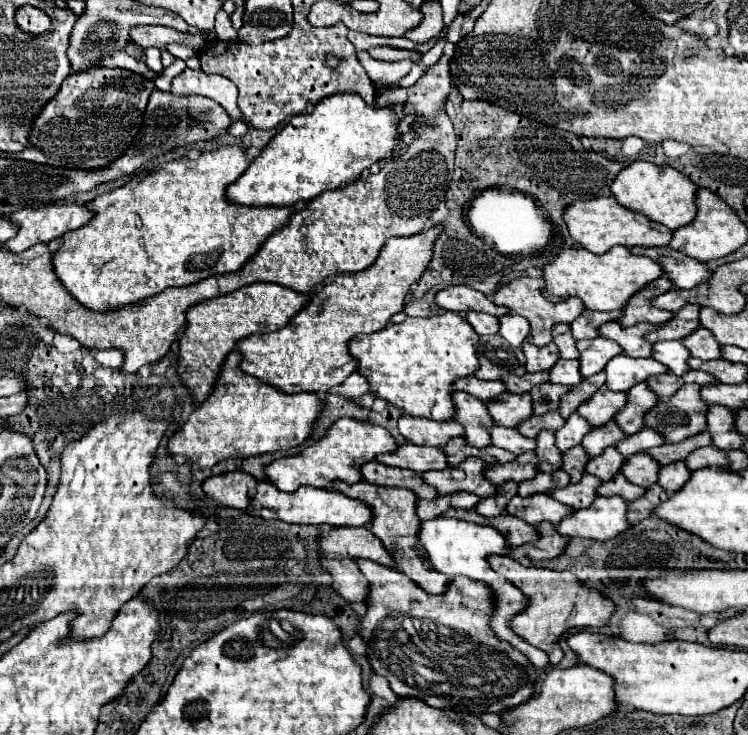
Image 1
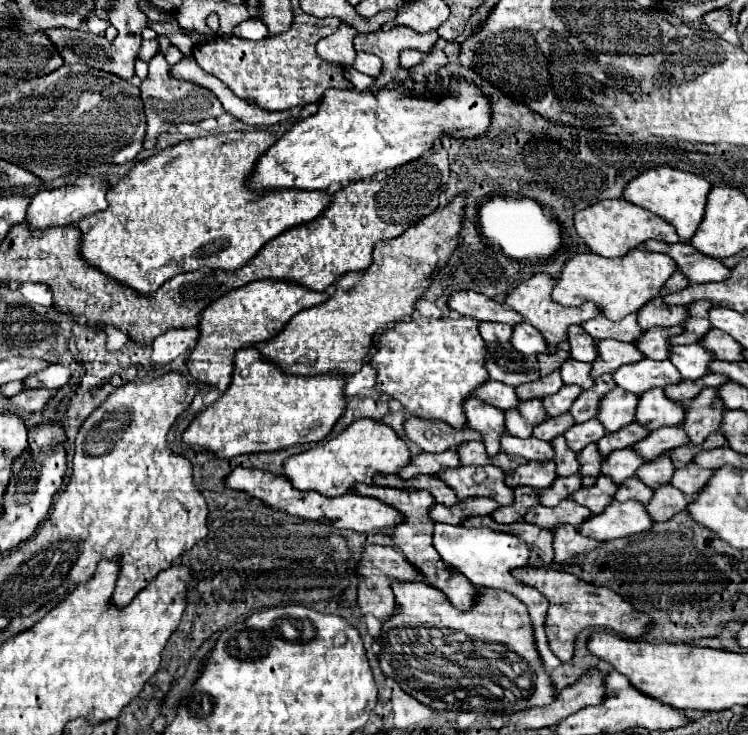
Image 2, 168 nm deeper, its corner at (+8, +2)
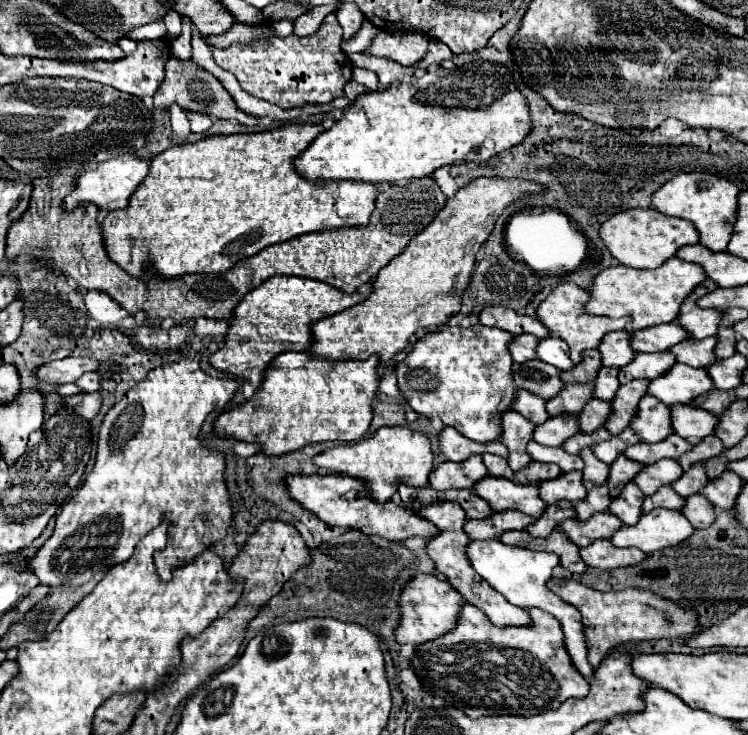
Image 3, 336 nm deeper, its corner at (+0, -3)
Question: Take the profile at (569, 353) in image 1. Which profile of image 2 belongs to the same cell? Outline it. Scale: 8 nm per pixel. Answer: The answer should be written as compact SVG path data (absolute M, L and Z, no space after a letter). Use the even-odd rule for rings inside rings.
M580 326L568 328L568 344L570 344L570 356L574 360L592 362L596 358L596 340L592 340Z

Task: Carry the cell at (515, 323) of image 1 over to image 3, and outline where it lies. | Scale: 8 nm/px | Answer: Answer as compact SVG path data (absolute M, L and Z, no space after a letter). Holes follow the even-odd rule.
M560 337L542 339L536 351L538 351L538 359L542 359L542 361L546 361L546 363L562 369L562 371L576 367L576 363L572 363L572 359L570 359L568 345Z

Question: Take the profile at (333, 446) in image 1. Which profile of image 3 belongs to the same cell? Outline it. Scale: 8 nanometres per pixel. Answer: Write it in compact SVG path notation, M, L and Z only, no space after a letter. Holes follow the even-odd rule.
M382 427L370 439L326 449L314 457L314 463L320 467L320 473L344 473L364 479L366 491L372 493L376 501L386 503L396 493L398 485L428 487L428 477L434 469L434 453L430 449L430 439L424 433L410 427Z

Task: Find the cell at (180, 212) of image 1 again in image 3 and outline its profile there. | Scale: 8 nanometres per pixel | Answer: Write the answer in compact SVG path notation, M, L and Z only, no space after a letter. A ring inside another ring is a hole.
M286 125L262 133L212 135L158 153L152 159L148 177L130 197L128 207L108 213L102 221L104 243L110 259L134 277L140 277L146 267L152 267L166 279L186 273L224 273L240 259L252 257L272 243L282 243L322 229L364 227L378 197L374 183L310 181L294 167L294 159L322 131L322 125Z

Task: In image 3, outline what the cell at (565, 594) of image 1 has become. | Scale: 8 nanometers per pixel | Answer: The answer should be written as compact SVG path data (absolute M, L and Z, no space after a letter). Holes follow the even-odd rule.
M552 579L548 587L564 601L574 605L582 613L584 621L584 633L588 643L588 661L592 665L600 665L606 655L622 645L622 643L636 643L636 641L656 641L656 639L678 639L678 637L690 637L698 631L698 615L694 611L686 611L672 603L670 599L664 599L652 591L646 589L624 589L624 591L610 591L602 593L596 589L590 589L578 581L558 581ZM676 605L676 615L672 617L668 613L668 607Z

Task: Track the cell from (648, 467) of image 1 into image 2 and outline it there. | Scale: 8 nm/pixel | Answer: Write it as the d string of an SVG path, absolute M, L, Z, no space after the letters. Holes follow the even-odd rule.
M658 456L650 462L644 462L644 468L640 468L640 472L636 472L636 478L640 478L648 488L656 490L658 486L670 482L674 474L674 466L670 462L668 456Z

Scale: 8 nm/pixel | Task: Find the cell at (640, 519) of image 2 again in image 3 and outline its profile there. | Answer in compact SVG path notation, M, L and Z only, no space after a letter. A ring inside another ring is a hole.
M652 509L642 515L638 525L624 525L610 539L618 547L638 547L644 553L656 553L680 545L694 533L694 527L680 511Z

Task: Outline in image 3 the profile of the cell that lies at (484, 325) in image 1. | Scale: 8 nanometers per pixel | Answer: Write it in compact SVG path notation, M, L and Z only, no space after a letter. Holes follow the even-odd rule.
M518 335L518 337L514 337L514 341L510 343L512 359L516 363L526 363L530 359L536 359L536 341L540 341L540 339L532 337L532 335Z

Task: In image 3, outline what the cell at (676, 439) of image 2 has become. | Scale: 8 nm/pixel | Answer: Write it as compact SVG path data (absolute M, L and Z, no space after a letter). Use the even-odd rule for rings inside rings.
M712 435L712 437L706 437L706 441L704 441L704 443L696 445L692 451L688 451L688 455L684 453L682 457L678 457L678 461L680 461L680 465L684 467L684 471L688 471L694 463L708 461L708 459L716 457L716 455L718 455L718 453L722 453L722 451L724 451L722 441L720 441L720 439L716 439L716 437Z

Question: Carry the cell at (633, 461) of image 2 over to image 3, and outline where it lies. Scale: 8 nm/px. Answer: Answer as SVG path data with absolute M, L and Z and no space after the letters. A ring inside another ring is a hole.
M662 459L654 465L646 465L642 469L640 475L636 475L634 483L646 493L652 495L656 493L656 489L660 489L662 485L672 485L676 479L682 477L682 467L678 463L678 459Z

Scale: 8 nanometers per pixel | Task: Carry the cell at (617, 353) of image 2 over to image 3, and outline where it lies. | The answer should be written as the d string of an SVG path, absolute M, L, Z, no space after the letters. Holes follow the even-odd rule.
M638 353L630 365L620 369L618 379L620 383L628 383L632 379L656 379L676 363L678 361L672 353Z

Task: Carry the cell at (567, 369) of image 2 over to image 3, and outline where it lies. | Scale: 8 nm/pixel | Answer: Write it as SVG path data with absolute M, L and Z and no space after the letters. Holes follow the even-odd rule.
M602 367L600 373L598 373L598 379L594 381L596 389L594 389L594 397L602 399L602 401L612 401L618 387L620 387L620 381L618 381L618 367Z

